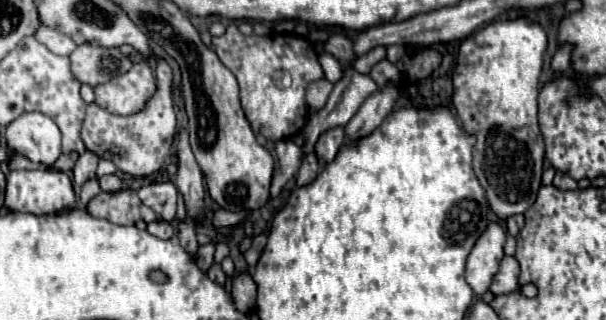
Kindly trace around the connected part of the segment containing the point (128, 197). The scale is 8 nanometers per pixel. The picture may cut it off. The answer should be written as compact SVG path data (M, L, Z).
M123 189L117 193L105 193L101 191L87 203L87 213L95 215L97 219L107 219L115 225L135 225L135 221L143 219L149 221L161 221L161 217L145 207L141 199L137 197L137 191Z

